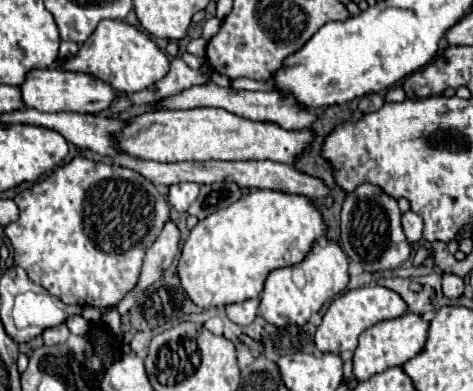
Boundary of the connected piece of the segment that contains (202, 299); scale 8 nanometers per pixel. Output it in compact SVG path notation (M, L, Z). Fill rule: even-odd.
M255 190L229 208L197 222L181 248L177 274L183 290L199 308L245 302L263 292L263 282L271 270L299 264L313 242L323 238L321 212L309 198L277 190Z

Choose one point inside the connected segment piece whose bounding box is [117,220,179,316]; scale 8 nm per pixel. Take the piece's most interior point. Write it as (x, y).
(160, 255)

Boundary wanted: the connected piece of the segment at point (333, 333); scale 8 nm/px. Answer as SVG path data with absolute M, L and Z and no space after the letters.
M363 286L357 290L349 290L345 294L341 294L337 300L331 302L331 306L327 308L321 326L315 332L315 346L321 352L345 352L345 350L355 350L359 344L359 334L363 330L367 330L369 326L381 322L381 320L389 320L389 318L399 318L401 314L407 312L407 304L403 302L403 298L383 286Z

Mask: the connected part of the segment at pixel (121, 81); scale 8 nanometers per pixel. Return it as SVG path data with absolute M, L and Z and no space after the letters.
M101 20L89 40L81 44L79 52L63 62L63 70L97 76L117 92L139 92L167 76L169 60L157 44L135 26L119 20Z

